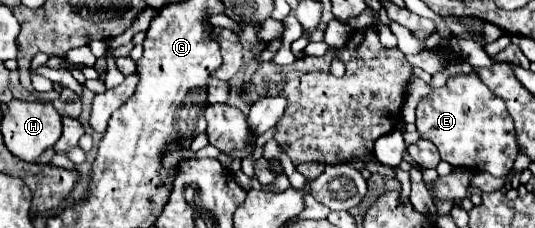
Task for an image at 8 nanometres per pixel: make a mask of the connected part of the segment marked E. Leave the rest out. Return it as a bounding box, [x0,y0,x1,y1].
[416,69,518,177]

